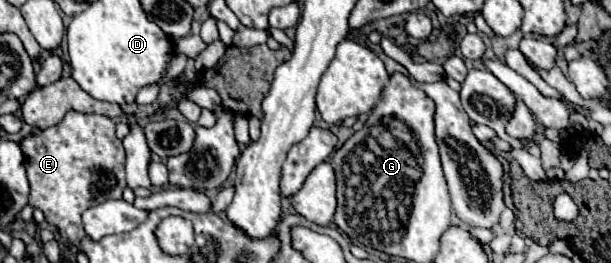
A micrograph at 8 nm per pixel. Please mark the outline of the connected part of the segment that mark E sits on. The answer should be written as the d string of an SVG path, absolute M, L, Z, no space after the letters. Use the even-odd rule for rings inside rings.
M69 111L65 119L41 133L25 137L21 151L27 159L31 185L29 205L45 213L45 221L59 227L71 245L83 239L81 213L109 199L121 199L125 183L125 149L115 135L115 121L105 115L85 115Z

